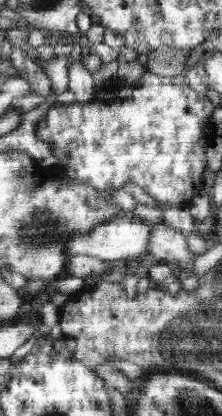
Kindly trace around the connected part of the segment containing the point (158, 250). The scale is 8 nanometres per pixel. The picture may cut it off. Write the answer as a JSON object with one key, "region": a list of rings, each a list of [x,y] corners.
{"region":[[[158,224],[150,229],[146,253],[156,261],[173,262],[173,259],[193,267],[193,252],[189,250],[185,236],[178,228]]]}

